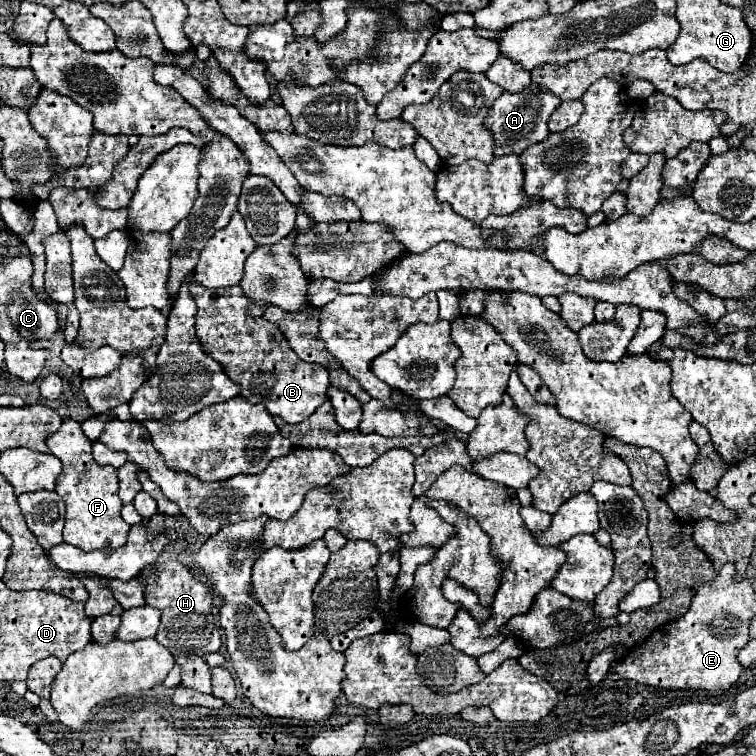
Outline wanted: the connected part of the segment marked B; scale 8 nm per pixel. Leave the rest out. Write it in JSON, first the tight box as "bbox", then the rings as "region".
{"bbox":[189,281,329,423],"region":[[[191,281],[189,293],[197,305],[197,325],[195,327],[197,327],[197,337],[203,345],[205,353],[223,367],[223,371],[227,373],[227,377],[231,381],[241,385],[239,395],[243,399],[247,399],[249,403],[263,403],[267,413],[279,415],[285,423],[305,421],[327,401],[327,387],[329,387],[327,369],[317,363],[299,361],[299,357],[295,357],[295,351],[287,345],[287,339],[283,337],[283,333],[279,331],[277,325],[269,323],[263,317],[259,317],[259,319],[247,317],[245,311],[247,311],[249,299],[243,297],[243,289],[239,289],[239,285],[223,287],[223,289],[207,289],[207,287]]]}

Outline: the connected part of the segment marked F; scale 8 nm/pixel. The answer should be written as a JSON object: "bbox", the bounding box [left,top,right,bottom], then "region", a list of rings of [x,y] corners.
{"bbox":[47,419,129,551],"region":[[[65,419],[61,429],[55,431],[47,441],[49,453],[63,463],[63,471],[57,477],[55,491],[67,505],[63,539],[83,551],[95,549],[119,549],[127,543],[129,525],[121,519],[121,499],[117,495],[117,469],[111,465],[97,465],[91,457],[91,441],[83,435],[81,425],[73,419]]]}

